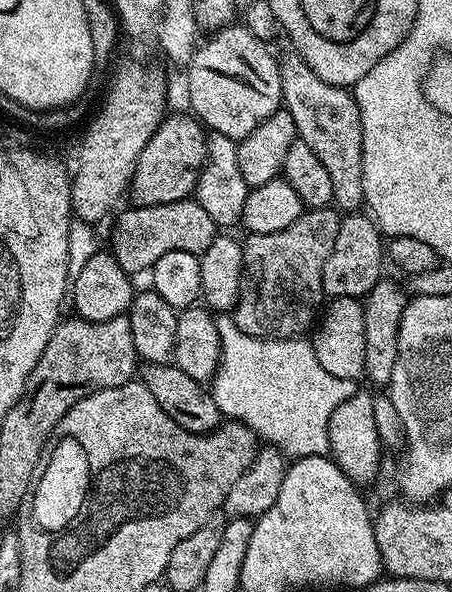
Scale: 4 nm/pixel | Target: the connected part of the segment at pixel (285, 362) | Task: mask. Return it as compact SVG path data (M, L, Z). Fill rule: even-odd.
M228 314L216 316L220 339L220 363L210 381L210 391L221 417L238 420L252 429L261 441L276 447L285 457L301 460L311 456L328 456L331 444L328 437L330 414L358 390L355 380L336 378L315 358L311 343L304 338L274 340L251 336L238 330L235 319Z

